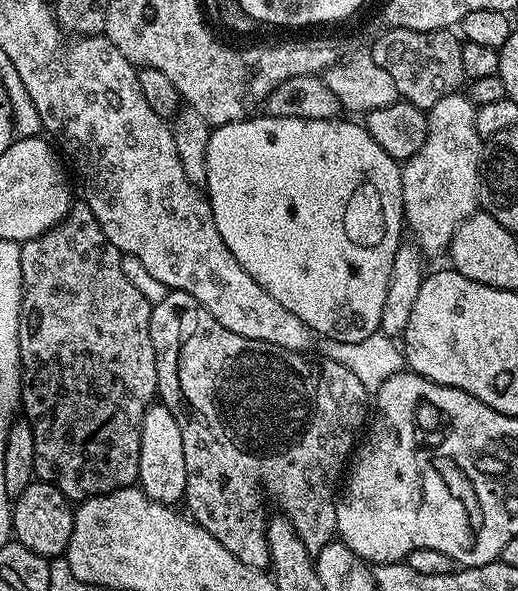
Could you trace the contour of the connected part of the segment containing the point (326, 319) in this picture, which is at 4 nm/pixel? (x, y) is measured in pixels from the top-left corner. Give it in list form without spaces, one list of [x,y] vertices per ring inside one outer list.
[[[264,114],[252,118],[236,120],[230,124],[216,125],[209,133],[207,142],[207,178],[203,188],[211,206],[211,214],[215,218],[215,226],[219,226],[219,238],[227,242],[227,250],[235,254],[235,262],[279,302],[286,310],[291,310],[299,322],[303,322],[318,337],[335,339],[343,343],[362,342],[368,335],[379,332],[383,318],[383,302],[387,298],[387,286],[391,278],[391,266],[395,262],[395,254],[403,242],[401,228],[406,227],[403,210],[403,190],[401,189],[402,165],[371,138],[371,134],[360,123],[352,124],[349,118],[336,120],[304,120],[303,118],[275,118]]]

